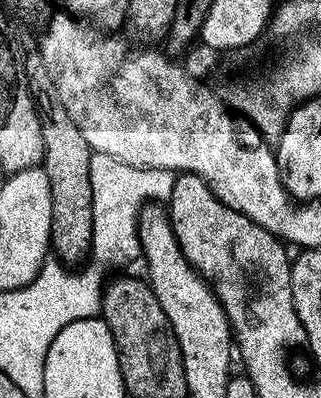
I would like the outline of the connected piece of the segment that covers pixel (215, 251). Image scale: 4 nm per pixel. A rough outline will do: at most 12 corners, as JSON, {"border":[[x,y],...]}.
{"border":[[194,174],[167,215],[236,328],[297,328],[291,258]]}

